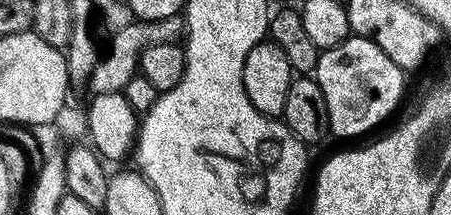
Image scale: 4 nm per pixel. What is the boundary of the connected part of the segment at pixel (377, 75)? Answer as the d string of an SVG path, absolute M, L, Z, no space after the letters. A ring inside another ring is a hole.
M360 35L343 39L338 45L321 50L314 78L326 97L328 130L333 136L352 139L384 123L396 111L404 95L405 72L400 70L374 41Z

